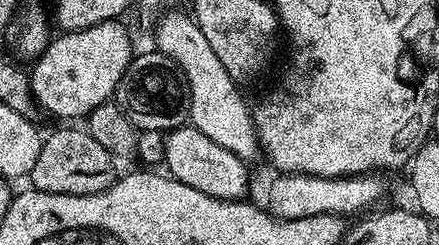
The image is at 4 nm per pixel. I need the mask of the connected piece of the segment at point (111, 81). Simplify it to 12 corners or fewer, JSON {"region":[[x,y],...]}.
{"region":[[120,20],[54,36],[29,91],[88,118],[135,56]]}

